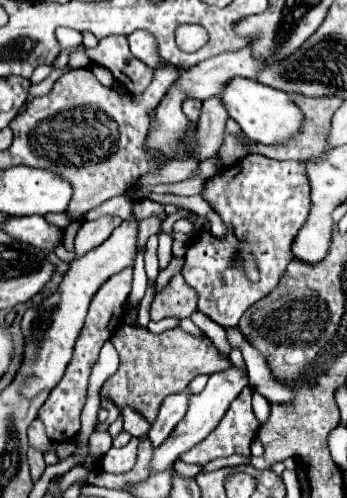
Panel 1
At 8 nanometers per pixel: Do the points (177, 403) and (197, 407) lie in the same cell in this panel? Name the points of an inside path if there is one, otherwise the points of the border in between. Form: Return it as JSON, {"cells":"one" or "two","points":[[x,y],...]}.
{"cells":"two","points":[[153,449],[164,445],[164,442],[171,437],[176,426],[184,419],[191,395]]}

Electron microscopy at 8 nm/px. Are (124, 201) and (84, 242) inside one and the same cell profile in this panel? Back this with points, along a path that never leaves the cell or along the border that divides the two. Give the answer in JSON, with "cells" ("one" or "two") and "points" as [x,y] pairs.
{"cells":"two","points":[[84,220],[92,221],[97,220],[99,217],[113,216],[120,217],[123,221]]}

